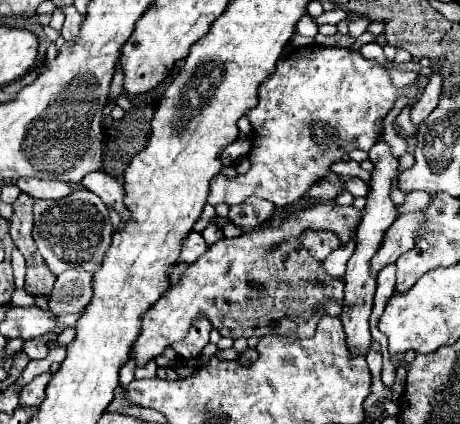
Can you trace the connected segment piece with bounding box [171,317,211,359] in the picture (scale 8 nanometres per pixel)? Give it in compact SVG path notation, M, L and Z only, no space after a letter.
M201 317L195 321L195 327L189 329L189 335L183 341L173 343L171 347L177 351L181 359L193 359L209 343L209 331L211 331L211 323L205 317Z

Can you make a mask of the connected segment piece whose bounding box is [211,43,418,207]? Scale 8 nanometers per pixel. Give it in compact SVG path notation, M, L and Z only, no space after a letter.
M313 43L299 47L291 55L279 59L275 73L265 79L263 85L259 85L257 93L259 105L247 111L247 119L255 131L253 149L249 153L251 169L245 175L237 175L235 179L217 175L211 181L213 207L219 203L237 205L251 195L267 199L275 207L285 207L303 199L311 185L323 181L329 175L329 165L341 161L343 153L351 153L355 149L369 151L379 141L375 123L388 114L399 95L408 97L410 103L415 102L418 86L416 80L410 86L397 89L393 87L385 67L363 59L357 51L343 47L319 47Z

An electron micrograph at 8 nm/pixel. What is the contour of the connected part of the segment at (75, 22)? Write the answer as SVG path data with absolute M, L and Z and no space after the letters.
M69 5L69 7L65 7L63 9L63 13L65 15L65 21L63 25L63 37L66 40L71 40L77 37L80 33L81 27L81 15L79 15L79 11L73 7L73 5Z

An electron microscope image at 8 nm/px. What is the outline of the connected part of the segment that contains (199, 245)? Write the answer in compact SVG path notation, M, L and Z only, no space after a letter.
M191 231L191 233L181 241L181 255L179 255L179 261L183 261L183 263L189 265L189 263L197 261L205 251L207 251L207 243L205 243L203 235Z

